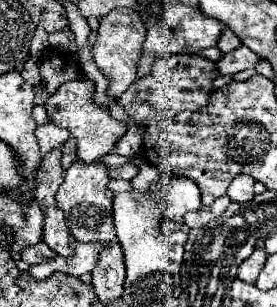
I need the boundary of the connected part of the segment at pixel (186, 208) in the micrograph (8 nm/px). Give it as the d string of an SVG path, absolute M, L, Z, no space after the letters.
M169 176L169 180L165 178L155 184L159 186L159 196L163 194L167 202L167 210L161 220L161 230L169 234L183 228L183 216L187 212L197 212L201 208L201 196L197 184L187 178L175 178L175 176Z

